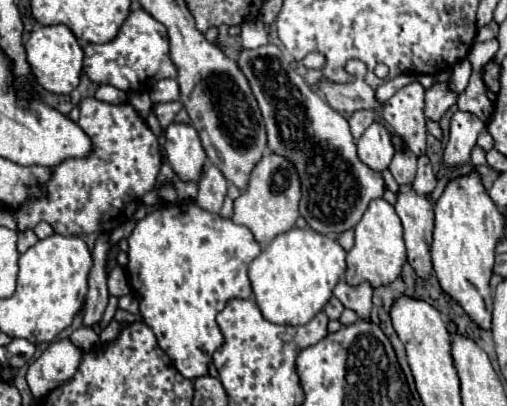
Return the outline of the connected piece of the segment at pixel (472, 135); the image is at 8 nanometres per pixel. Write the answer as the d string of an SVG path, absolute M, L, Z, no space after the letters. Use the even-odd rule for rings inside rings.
M457 111L451 117L451 135L443 155L443 163L447 169L455 169L469 161L471 149L475 147L477 135L483 131L483 127L485 123L479 117L465 111Z

